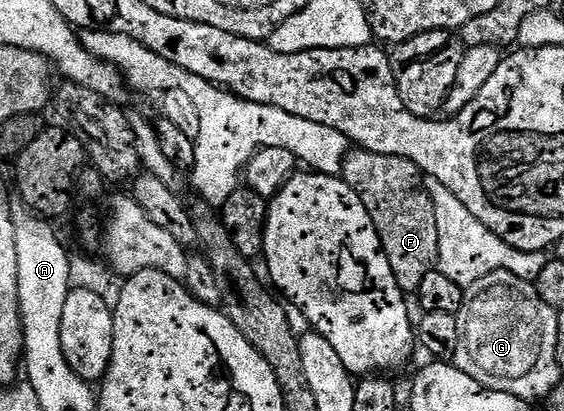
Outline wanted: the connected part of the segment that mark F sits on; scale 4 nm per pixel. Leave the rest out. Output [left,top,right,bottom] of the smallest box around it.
[341,149,440,292]

